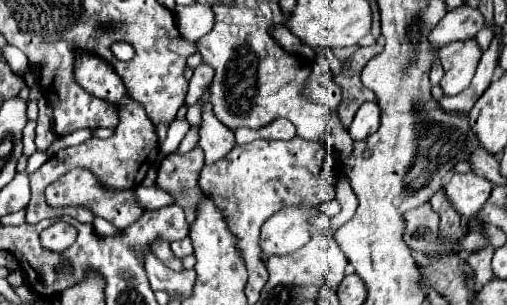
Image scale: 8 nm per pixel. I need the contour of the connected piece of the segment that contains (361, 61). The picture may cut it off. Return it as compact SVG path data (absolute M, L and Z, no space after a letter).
M376 41L374 45L370 47L360 47L346 63L344 63L344 69L340 75L334 77L334 83L340 85L342 89L342 101L338 105L338 113L340 113L340 121L344 127L350 125L350 121L354 119L358 107L362 103L368 103L368 101L376 101L374 93L370 89L366 89L360 81L360 73L362 69L366 67L366 63L376 57L378 53L382 53L384 45L382 41Z

